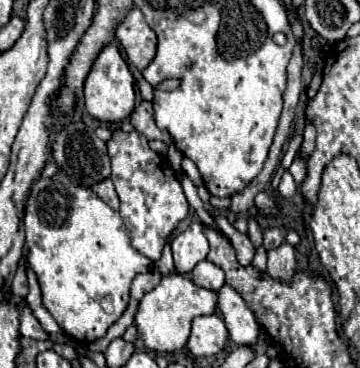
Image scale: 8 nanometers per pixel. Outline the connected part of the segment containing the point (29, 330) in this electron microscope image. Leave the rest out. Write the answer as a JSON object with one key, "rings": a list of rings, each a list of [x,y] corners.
{"rings":[[[16,306],[20,312],[20,334],[26,338],[36,338],[36,340],[48,340],[48,334],[42,330],[40,322],[34,318],[28,306]]]}

